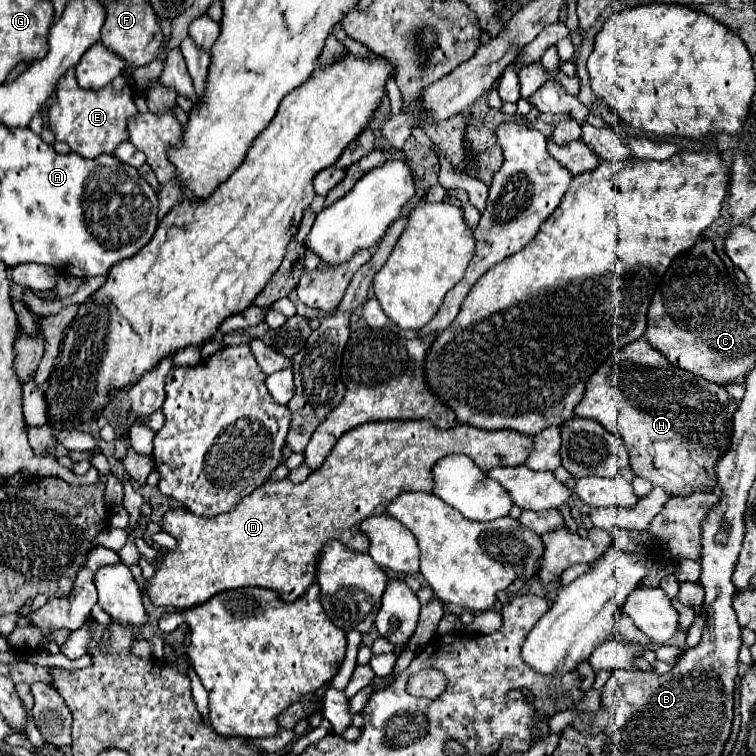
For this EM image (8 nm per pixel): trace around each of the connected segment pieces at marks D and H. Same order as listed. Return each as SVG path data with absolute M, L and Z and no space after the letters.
M376 421L376 423L364 423L360 427L354 427L352 431L348 431L346 435L342 435L338 439L338 443L334 445L332 453L326 457L326 461L322 463L320 469L312 471L308 475L308 479L304 483L290 483L288 479L282 479L282 481L276 481L276 483L264 483L264 487L258 487L256 491L252 491L252 495L248 495L248 499L242 499L240 501L240 507L236 507L236 511L230 511L230 513L224 513L224 515L216 515L216 517L198 517L198 515L192 515L192 511L188 509L174 509L174 511L168 511L164 515L164 531L170 533L172 537L176 537L178 541L178 549L176 551L166 551L166 559L164 563L160 565L160 569L156 571L154 579L146 581L144 583L144 589L148 591L148 595L152 597L152 603L154 605L162 605L162 607L194 607L194 605L200 605L204 601L208 601L210 597L214 597L216 593L222 593L226 589L236 589L236 587L266 587L266 589L274 589L280 593L280 597L284 601L294 601L298 599L308 587L312 581L316 581L316 569L318 569L318 557L320 557L320 551L322 547L326 545L326 541L330 539L340 539L344 541L350 549L354 551L368 551L368 537L360 531L360 523L372 515L382 515L386 513L386 507L390 505L390 501L394 497L398 497L400 493L406 493L406 491L426 491L426 493L432 493L434 491L434 475L432 475L432 467L446 455L454 455L454 453L464 453L468 455L470 459L474 459L474 463L482 469L482 471L488 471L492 467L498 467L498 465L524 465L526 459L530 457L534 449L534 437L530 435L522 435L518 431L512 431L512 429L498 429L498 431L484 431L484 429L476 429L476 427L468 427L468 425L456 425L448 431L442 431L442 429L436 429L432 427L432 423L428 421Z
M638 339L610 357L588 381L588 395L576 405L576 415L602 423L608 431L622 437L630 451L630 465L638 477L662 487L672 497L688 497L696 489L708 491L708 473L724 457L732 443L732 417L738 403L730 399L722 385L686 373L672 365L648 341Z

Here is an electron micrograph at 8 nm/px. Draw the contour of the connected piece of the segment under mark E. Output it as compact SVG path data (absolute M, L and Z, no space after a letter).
M68 69L58 83L58 101L50 107L48 127L56 133L58 141L70 145L70 149L86 159L94 159L100 153L114 153L114 149L128 139L128 119L138 115L134 103L134 89L126 77L118 77L112 85L100 91L86 91L78 85L74 69Z

